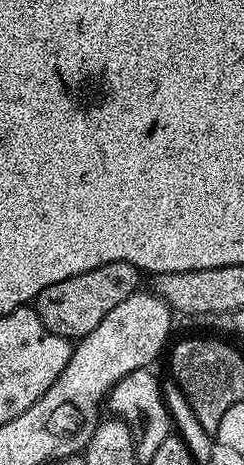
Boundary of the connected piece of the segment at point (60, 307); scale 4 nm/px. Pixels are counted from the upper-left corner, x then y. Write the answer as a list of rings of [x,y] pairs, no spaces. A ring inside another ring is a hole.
[[[107,262],[107,266],[95,266],[95,270],[87,270],[87,274],[75,274],[75,278],[47,286],[47,290],[38,294],[35,307],[47,330],[76,342],[91,334],[91,330],[95,330],[95,326],[99,326],[99,322],[103,322],[107,313],[115,310],[123,298],[131,298],[131,294],[139,291],[141,279],[141,269],[131,266],[131,262]]]

